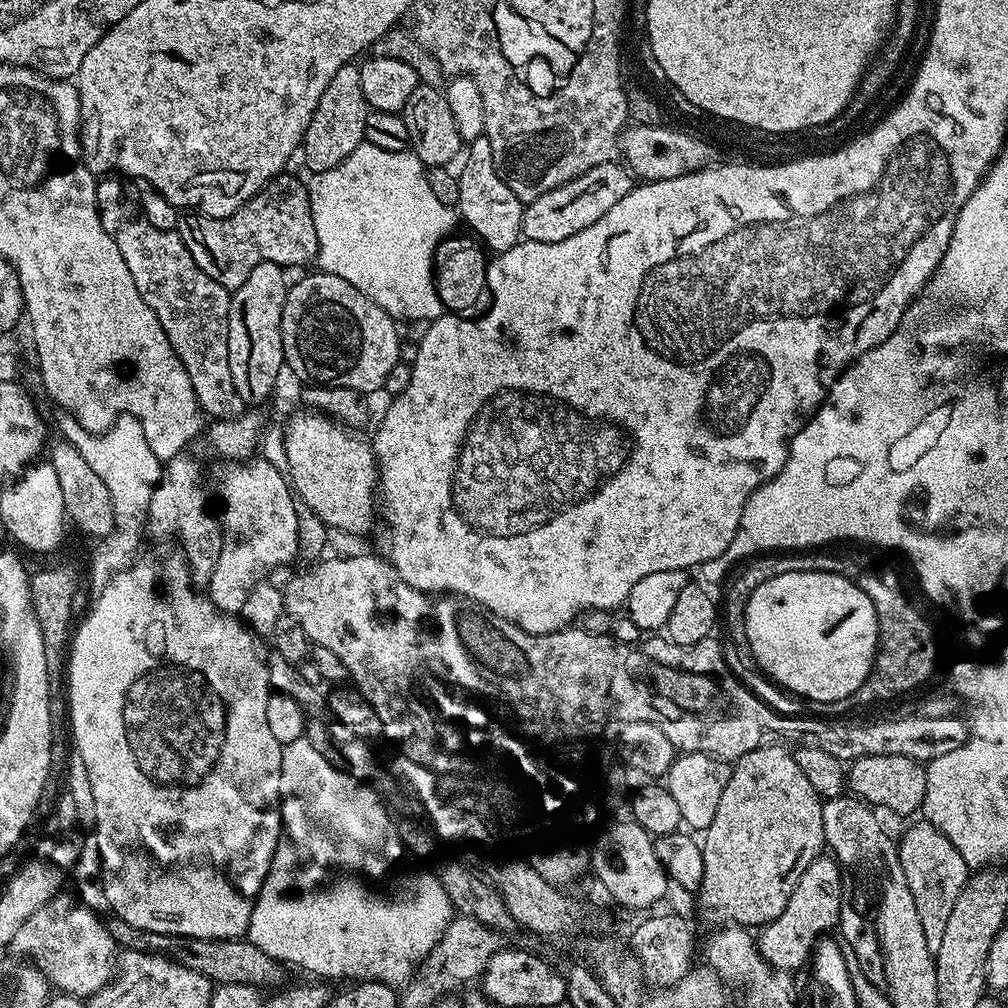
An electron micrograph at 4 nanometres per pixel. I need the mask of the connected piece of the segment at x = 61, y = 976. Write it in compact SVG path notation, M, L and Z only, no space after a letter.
M57 894L46 906L30 914L18 928L18 934L14 934L10 948L20 955L17 957L34 962L53 989L65 996L87 998L102 990L116 975L118 945L97 913L64 895Z

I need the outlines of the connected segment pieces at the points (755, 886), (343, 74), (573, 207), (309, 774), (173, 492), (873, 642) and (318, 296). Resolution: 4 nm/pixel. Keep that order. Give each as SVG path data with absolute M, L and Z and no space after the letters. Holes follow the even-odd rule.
M779 743L750 750L731 765L732 777L722 790L714 822L703 829L702 882L698 889L700 912L712 926L739 926L749 930L770 923L790 902L794 886L806 874L806 866L825 851L822 826L822 798L810 786L806 774L798 766L795 755Z
M355 63L342 66L334 78L330 78L330 86L322 90L322 98L318 98L318 106L314 110L314 118L310 118L310 126L304 135L302 156L309 173L325 172L338 162L342 162L356 147L364 143L366 130L366 114L369 111L366 98L362 94L362 74Z
M609 162L602 166L594 166L594 170L586 170L578 178L542 194L538 198L524 204L522 226L523 239L534 242L562 242L562 238L570 238L570 234L578 234L578 230L586 230L586 226L594 226L614 202L626 198L634 186L634 177L627 167L620 162Z
M305 738L295 740L282 747L282 774L280 775L280 823L282 835L278 846L274 850L274 858L270 862L270 870L266 874L266 882L262 882L262 890L256 899L254 910L250 914L250 926L246 933L246 940L259 950L268 954L270 958L279 961L284 966L293 964L304 972L309 972L309 977L319 978L324 982L348 979L348 982L367 982L379 980L381 984L403 986L412 979L418 965L428 957L428 952L440 941L445 930L448 929L449 920L453 919L454 909L448 901L446 890L436 881L435 875L428 872L412 872L409 876L400 876L400 867L404 864L406 849L396 833L394 820L388 817L384 809L385 801L379 792L370 784L356 780L350 774L335 768L314 746ZM327 876L332 876L329 884L320 884Z
M188 454L178 455L163 465L160 481L150 498L147 531L156 536L176 536L193 581L211 580L220 551L226 546L226 536L222 531L221 521L217 517L215 520L208 509L208 500L200 485L200 468Z
M791 572L790 574L778 574L766 582L759 584L750 594L746 602L746 638L748 639L747 651L752 651L754 659L760 663L760 668L768 676L773 676L784 688L805 696L808 700L817 700L820 704L836 704L839 700L851 701L852 695L866 682L866 678L872 673L872 666L876 662L876 650L880 646L880 631L878 630L878 614L871 598L861 590L855 579L839 576L833 572Z
M313 270L309 276L301 278L297 284L293 283L286 294L286 302L282 306L282 326L280 333L282 334L282 350L284 351L284 363L287 371L293 372L300 380L306 381L312 386L327 386L330 388L349 388L352 391L361 394L371 394L370 392L380 392L386 382L386 374L390 374L390 370L394 370L394 366L400 363L399 346L402 341L402 334L399 330L397 321L389 312L382 310L382 306L378 306L378 302L374 302L370 298L366 298L366 294L362 294L362 290L358 290L354 286L350 286L350 282L346 282L346 278L338 278L338 274L333 272L322 272Z

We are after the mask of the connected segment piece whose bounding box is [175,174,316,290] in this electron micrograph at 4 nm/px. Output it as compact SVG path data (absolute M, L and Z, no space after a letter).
M281 174L275 180L271 180L258 195L251 196L229 216L214 218L188 210L179 217L175 231L182 238L186 250L190 250L190 258L194 258L200 269L223 288L234 290L242 286L242 282L246 282L250 270L254 270L258 262L274 262L281 266L289 266L288 264L313 263L316 260L316 231L308 197L309 185L305 181L303 184L296 176L288 175Z

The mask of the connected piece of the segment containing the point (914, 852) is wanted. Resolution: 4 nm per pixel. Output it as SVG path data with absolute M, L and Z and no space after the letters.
M919 822L904 837L899 837L898 845L902 869L906 872L907 885L914 896L918 908L919 921L922 922L923 933L930 950L935 953L942 946L942 936L946 934L946 922L950 922L950 914L955 903L968 884L970 869L968 863L954 850L954 842L942 834L932 824Z

